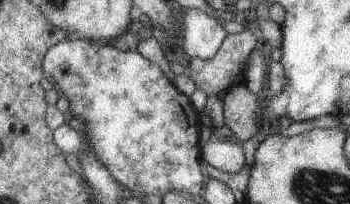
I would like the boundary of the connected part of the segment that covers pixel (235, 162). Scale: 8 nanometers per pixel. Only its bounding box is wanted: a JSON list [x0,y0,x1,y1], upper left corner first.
[202,137,248,174]

